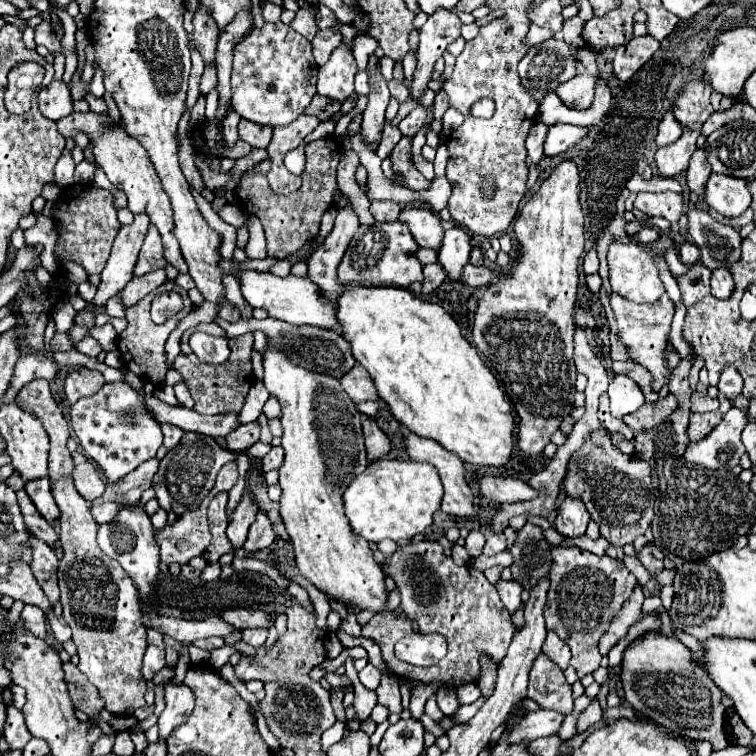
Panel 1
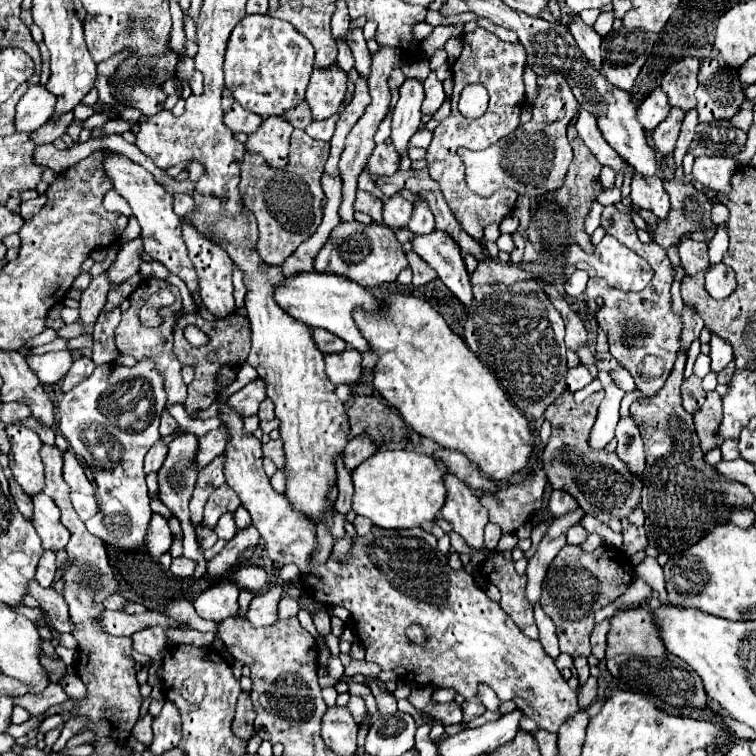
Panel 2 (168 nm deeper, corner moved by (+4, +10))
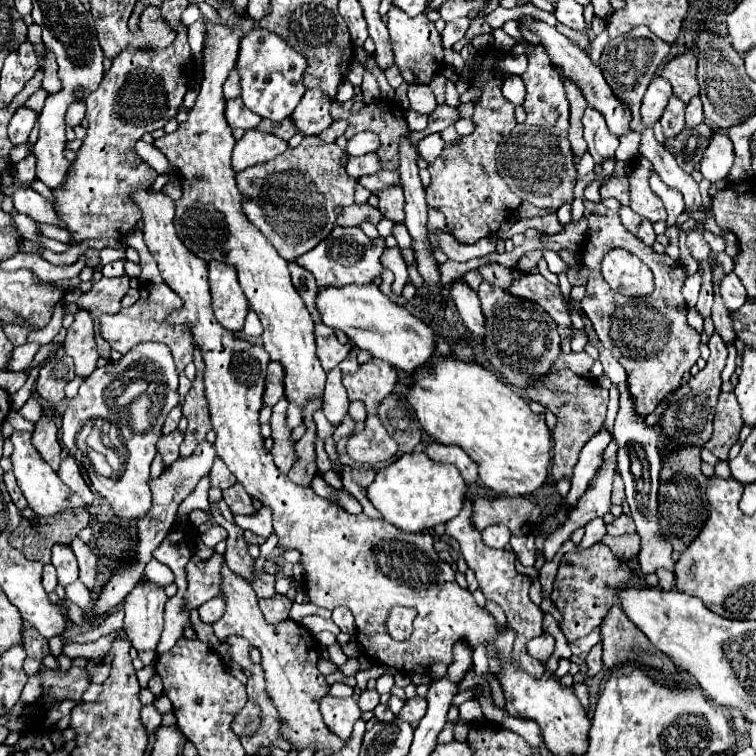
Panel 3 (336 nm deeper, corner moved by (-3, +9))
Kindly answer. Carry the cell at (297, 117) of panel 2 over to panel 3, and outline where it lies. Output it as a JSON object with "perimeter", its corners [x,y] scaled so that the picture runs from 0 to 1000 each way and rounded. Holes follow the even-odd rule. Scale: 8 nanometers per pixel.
{"perimeter":[[[374,157],[372,163],[345,160],[345,163],[340,165],[340,171],[343,171],[343,173],[351,173],[351,176],[358,176],[358,179],[364,179],[364,181],[374,184],[374,187],[385,184],[385,181],[393,176],[393,171],[390,171],[390,165],[388,165],[388,160],[385,160],[385,157]]]}

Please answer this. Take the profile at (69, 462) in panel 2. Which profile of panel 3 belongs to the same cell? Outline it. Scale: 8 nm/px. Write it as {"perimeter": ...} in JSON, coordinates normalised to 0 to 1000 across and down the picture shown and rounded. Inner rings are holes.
{"perimeter":[[[91,602],[89,607],[81,610],[75,628],[78,628],[78,634],[81,634],[97,652],[102,652],[115,668],[120,668],[120,663],[123,663],[126,657],[123,657],[120,647],[115,644],[115,639],[110,636],[110,631],[107,631],[107,620],[104,620],[102,610],[99,610],[94,602]]]}

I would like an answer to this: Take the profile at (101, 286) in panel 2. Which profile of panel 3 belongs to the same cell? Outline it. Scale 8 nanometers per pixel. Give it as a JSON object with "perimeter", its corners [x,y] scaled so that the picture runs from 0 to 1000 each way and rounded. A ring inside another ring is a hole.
{"perimeter":[[[102,411],[97,430],[89,435],[89,446],[83,454],[86,470],[99,478],[99,496],[118,499],[128,485],[128,456],[123,446],[123,422],[115,411]]]}

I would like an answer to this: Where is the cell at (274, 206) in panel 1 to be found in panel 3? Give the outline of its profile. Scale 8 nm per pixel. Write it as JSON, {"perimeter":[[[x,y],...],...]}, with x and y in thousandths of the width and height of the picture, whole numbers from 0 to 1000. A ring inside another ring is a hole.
{"perimeter":[[[403,181],[398,192],[393,192],[390,197],[380,197],[374,205],[364,208],[361,213],[313,229],[311,239],[321,258],[321,282],[356,316],[356,321],[366,329],[366,335],[377,345],[385,348],[396,337],[414,329],[422,319],[427,319],[433,308],[438,308],[446,290],[443,274],[467,271],[467,250],[472,245],[472,237],[459,231],[454,218],[456,208],[459,200],[448,197],[443,189],[430,189],[422,181]]]}

